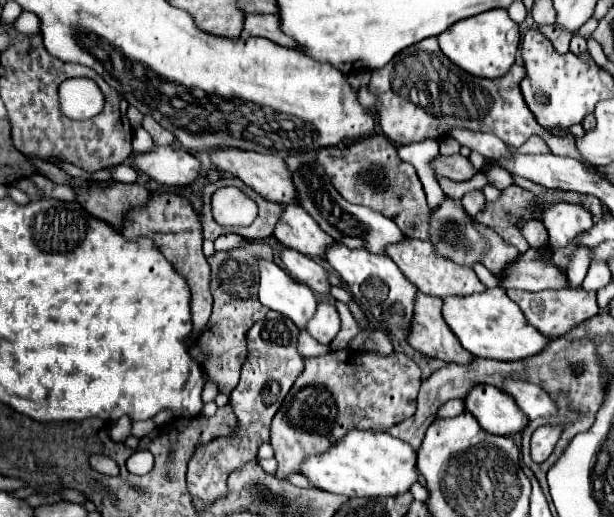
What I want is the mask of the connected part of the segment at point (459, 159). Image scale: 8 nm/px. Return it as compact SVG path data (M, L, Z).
M439 155L433 161L433 169L437 177L449 177L453 181L469 181L477 171L473 169L471 161L463 155L451 155L451 157L443 157Z

